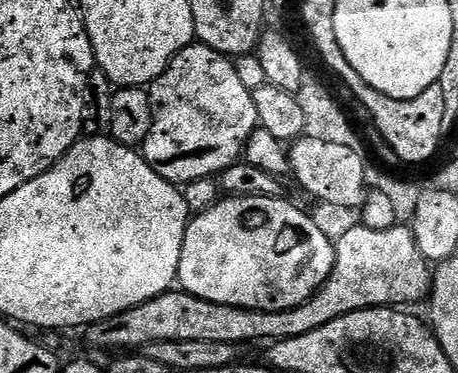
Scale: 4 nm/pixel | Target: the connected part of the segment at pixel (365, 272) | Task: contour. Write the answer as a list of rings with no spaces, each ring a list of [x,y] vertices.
[[[355,223],[349,231],[345,231],[335,241],[335,269],[329,275],[329,279],[305,304],[295,309],[285,311],[242,309],[232,305],[218,305],[195,297],[192,293],[168,291],[129,311],[121,311],[121,315],[86,326],[85,333],[87,333],[89,344],[96,345],[99,349],[119,349],[115,351],[137,351],[143,345],[157,343],[161,339],[213,339],[217,343],[233,343],[234,345],[243,345],[248,343],[247,341],[274,343],[293,339],[297,335],[309,335],[309,331],[317,331],[317,327],[325,327],[325,323],[333,323],[333,319],[341,315],[349,315],[353,311],[376,307],[397,307],[422,298],[424,300],[430,294],[432,280],[432,268],[427,258],[418,251],[415,234],[408,226],[405,228],[405,225],[398,225],[387,230],[371,230],[365,224]]]

